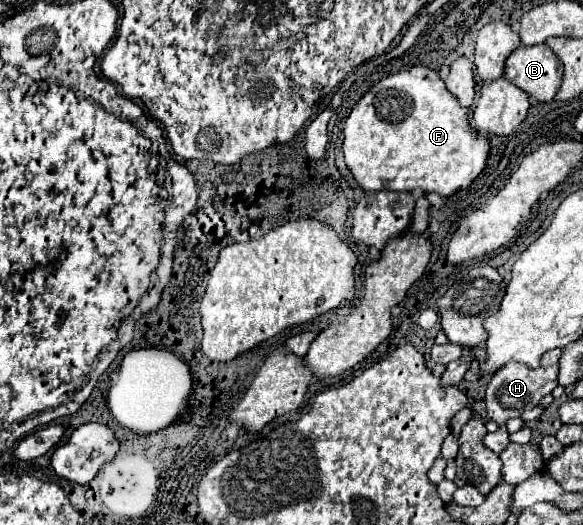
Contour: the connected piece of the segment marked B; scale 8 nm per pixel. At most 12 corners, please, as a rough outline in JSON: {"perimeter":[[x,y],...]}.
{"perimeter":[[547,45],[517,47],[505,77],[539,103],[561,87]]}

